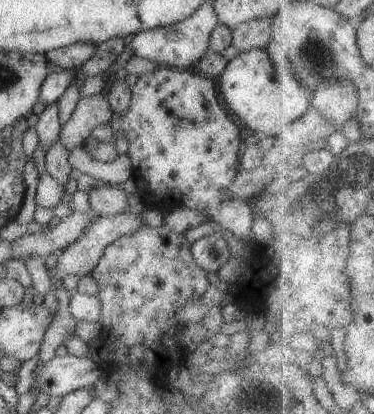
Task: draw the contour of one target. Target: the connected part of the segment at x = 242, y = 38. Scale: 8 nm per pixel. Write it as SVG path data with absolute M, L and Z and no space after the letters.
M262 17L243 23L232 31L232 46L239 52L266 49L272 34L272 17Z

